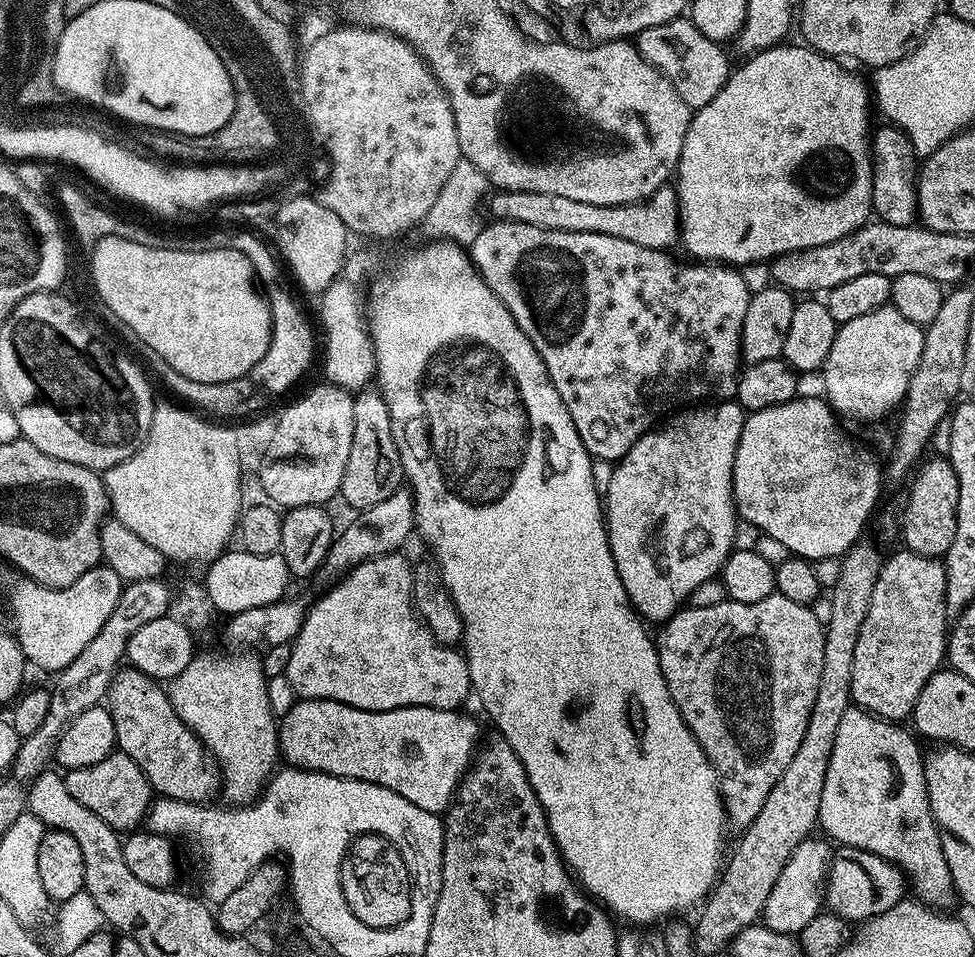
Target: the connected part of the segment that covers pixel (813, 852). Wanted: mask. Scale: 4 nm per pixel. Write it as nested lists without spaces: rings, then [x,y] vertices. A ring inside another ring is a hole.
[[[816,839],[802,841],[797,846],[795,854],[786,862],[786,866],[782,866],[782,874],[778,874],[778,880],[774,882],[764,902],[762,923],[765,928],[783,936],[798,934],[821,911],[822,892],[818,885],[825,875],[830,855],[828,856],[827,846]]]

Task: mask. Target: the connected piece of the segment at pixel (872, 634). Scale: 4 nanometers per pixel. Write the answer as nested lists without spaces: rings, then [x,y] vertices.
[[[899,551],[881,563],[878,582],[874,582],[874,594],[870,598],[870,610],[866,610],[866,618],[858,634],[858,646],[854,646],[852,675],[853,701],[865,712],[893,722],[904,722],[911,717],[918,694],[922,694],[922,686],[926,686],[935,672],[941,671],[946,660],[944,616],[948,599],[948,571],[937,557]]]

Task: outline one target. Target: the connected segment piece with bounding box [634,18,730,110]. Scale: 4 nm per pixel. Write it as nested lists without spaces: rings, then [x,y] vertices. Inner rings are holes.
[[[677,18],[662,26],[650,26],[650,30],[642,30],[635,37],[634,43],[636,49],[642,54],[642,58],[649,60],[665,78],[676,85],[682,102],[686,102],[686,106],[690,109],[699,110],[702,106],[706,106],[728,81],[730,67],[728,68],[727,54],[720,49],[723,47],[717,41],[706,38],[706,34],[702,34],[702,30],[698,30],[698,26],[694,26],[691,19]]]

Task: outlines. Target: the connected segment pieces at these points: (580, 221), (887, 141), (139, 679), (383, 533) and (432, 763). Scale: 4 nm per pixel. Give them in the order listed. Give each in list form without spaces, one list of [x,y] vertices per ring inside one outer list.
[[[672,186],[655,188],[647,199],[636,200],[633,204],[594,206],[594,202],[574,202],[574,198],[562,198],[559,194],[534,194],[533,192],[497,191],[491,197],[493,217],[496,220],[510,220],[563,232],[582,234],[610,234],[610,238],[626,238],[637,246],[671,249],[672,243],[682,236],[680,202]]]
[[[900,128],[875,129],[872,145],[872,210],[883,223],[915,225],[918,220],[916,186],[918,157],[908,135]]]
[[[124,666],[112,674],[108,681],[106,707],[114,722],[116,748],[124,752],[146,774],[153,793],[169,800],[191,801],[204,788],[204,760],[206,752],[196,736],[178,718],[168,700],[168,693],[157,681],[136,668]]]
[[[394,490],[385,500],[378,502],[378,506],[370,506],[353,515],[356,517],[341,532],[339,529],[322,565],[322,573],[328,582],[339,581],[362,562],[372,560],[375,556],[386,556],[400,550],[408,532],[410,536],[410,525],[414,520],[411,495],[407,491],[400,491]]]
[[[333,700],[295,701],[297,704],[279,721],[280,756],[291,767],[305,772],[325,772],[327,776],[344,776],[394,790],[406,802],[414,802],[427,812],[443,813],[447,809],[456,785],[463,777],[472,756],[474,724],[470,717],[459,716],[451,708],[395,708],[385,712],[358,710]]]

